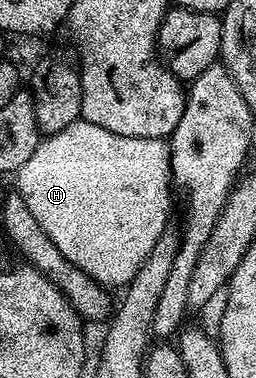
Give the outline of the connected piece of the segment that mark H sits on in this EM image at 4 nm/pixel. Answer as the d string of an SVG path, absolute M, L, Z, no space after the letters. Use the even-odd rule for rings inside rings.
M80 118L65 126L65 130L40 139L29 162L19 168L17 179L19 196L25 198L29 214L37 218L37 226L53 238L53 246L57 246L73 266L85 270L85 274L104 286L128 284L169 222L173 175L171 149L166 139L113 134Z

